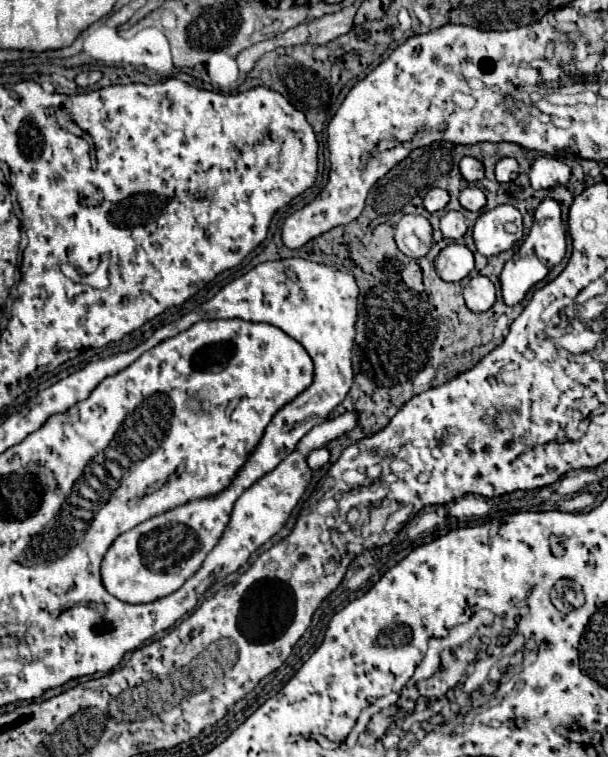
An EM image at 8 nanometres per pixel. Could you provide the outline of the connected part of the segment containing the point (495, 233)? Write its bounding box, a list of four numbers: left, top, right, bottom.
[474,204,522,256]

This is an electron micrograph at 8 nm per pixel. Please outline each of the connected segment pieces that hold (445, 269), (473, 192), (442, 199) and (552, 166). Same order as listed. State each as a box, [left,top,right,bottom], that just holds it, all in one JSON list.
[[434,244,474,282],[460,186,486,212],[424,188,448,212],[530,158,570,190]]

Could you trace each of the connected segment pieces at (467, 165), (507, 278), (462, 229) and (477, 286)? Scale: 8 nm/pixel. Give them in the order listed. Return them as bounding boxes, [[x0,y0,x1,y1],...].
[[460,156,484,182],[500,196,566,306],[440,212,466,240],[464,274,496,312]]

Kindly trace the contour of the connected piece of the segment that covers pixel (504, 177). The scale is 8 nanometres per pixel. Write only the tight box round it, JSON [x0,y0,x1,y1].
[496,158,520,182]

